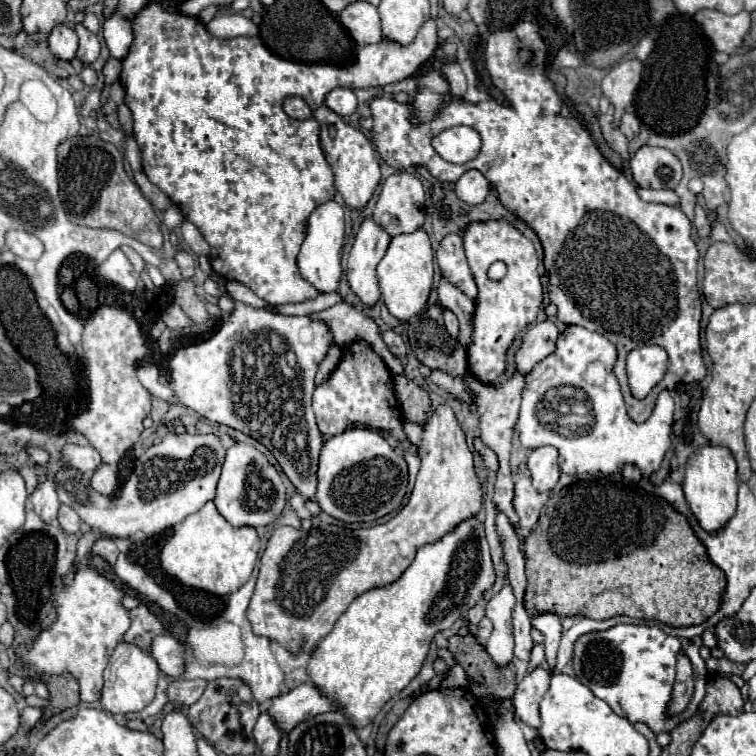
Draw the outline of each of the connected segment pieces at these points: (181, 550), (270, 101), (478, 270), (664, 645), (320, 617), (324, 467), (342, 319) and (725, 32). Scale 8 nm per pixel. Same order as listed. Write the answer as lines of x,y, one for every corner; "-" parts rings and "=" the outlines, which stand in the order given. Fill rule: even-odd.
206,502
198,512
190,514
186,520
182,520
176,526
174,534
162,548
160,562
162,570
178,578
182,584
218,596
226,596
230,592
236,592
248,582
258,558
258,550
260,550
260,540
254,528
244,526
234,530
218,514
214,502
=
148,4
136,18
134,18
134,44
130,48
130,54
122,60
122,76
120,82
126,88
126,104
132,110
132,118
134,118
134,138
142,150
142,170
148,176
148,180
152,184
156,184
164,194
170,196
170,200
182,210
184,218
190,220
192,224
198,226
198,230
202,232
202,236
206,238
206,242
210,244
210,264
214,268
214,272
222,274
224,280
236,280
246,284
258,298
266,300
268,304
288,304
288,302
302,302
308,298
316,298
318,292
314,290
312,284
308,284
296,266
296,254
300,250
300,244
304,240
304,232
306,232
306,220
310,216
310,212
326,202
332,200
336,194
334,188
334,174
324,158
322,146
320,146
320,126
314,118
308,120
294,120
290,116
284,114
282,110
282,100
288,96
300,96
308,102
308,106
312,110
316,110
318,106
322,106
324,96
334,90
334,88
370,88
370,86
384,86
384,84
392,84
392,82
400,82
404,78
414,76
422,64
426,64
432,56
434,50
438,46
438,34
436,34
436,20
428,18
426,24
422,24
422,28
418,30
418,36
414,42
410,42
408,46
402,46
394,40
386,40
382,38
378,44
368,44
364,48
358,50
356,56
356,64
348,66
348,68
338,68
338,66
326,66
326,64
304,64
304,62
290,62
290,60
282,60
274,54
270,54
262,40
258,36
254,38
230,38
230,40
222,40
212,36
206,26
192,16
184,16
184,14
172,14
162,10
158,4
=
504,220
472,222
462,238
468,264
480,290
474,312
474,342
468,346
468,370
480,382
492,384
504,372
506,350
512,346
514,336
536,320
542,306
542,284
536,270
538,258
532,242
-
496,260
504,260
508,264
506,276
498,282
490,280
486,274
490,264
=
618,624
604,632
590,632
576,640
574,646
574,676
586,684
594,696
604,700
618,716
630,720
632,724
644,722
650,726
654,734
670,732
680,722
688,720
704,698
708,670
698,650
702,646
702,638
674,638
664,634
656,626
634,626
634,624
-
684,652
692,660
694,668
694,696
688,708
676,716
670,716
668,704
672,700
672,684
676,674
676,654
=
446,404
438,406
426,426
406,422
404,432
406,438
418,446
422,466
408,504
392,520
360,530
342,530
334,524
322,524
318,528
312,528
306,538
300,538
300,530
292,526
278,526
272,532
268,546
260,558
260,574
248,606
248,620
254,634
278,642
292,654
310,652
326,634
332,632
334,622
344,614
354,598
358,598
366,590
380,588
398,580
402,572
412,564
420,546
440,540
442,536
452,532
462,520
474,518
480,512
482,486
474,472
472,452
466,444
466,436
458,426
452,408
=
352,428
332,436
322,446
316,502
322,512
344,522
372,522
402,504
408,486
408,464
378,432
=
338,302
332,308
312,314
312,318
322,320
328,324
336,344
340,348
346,348
350,342
366,342
372,346
372,350
382,356
384,364
388,366
388,370
392,374
402,374
402,364
390,354
390,350
386,348
386,344
382,342
380,336
380,328
376,326
376,322
368,316
364,316
362,312
358,312
356,308
352,308
346,302
=
702,10
694,16
694,20
704,28
706,36
712,40
714,50
734,54
750,28
750,14
740,12
728,16
718,10

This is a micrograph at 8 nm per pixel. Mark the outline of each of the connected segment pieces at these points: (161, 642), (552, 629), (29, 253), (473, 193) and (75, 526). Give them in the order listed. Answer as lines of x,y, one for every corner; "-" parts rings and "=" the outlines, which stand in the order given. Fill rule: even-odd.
162,634
154,636
150,648
146,650
158,664
158,668
168,676
180,676
184,672
184,644
180,644
174,636
=
538,614
538,616
532,616
532,626
538,628
544,634
546,662
548,662
550,670
554,670
554,666
556,666
556,650
558,650
560,634
562,634
560,618
556,614
=
10,230
6,232
6,246
20,258
28,258
28,260
38,260
42,256
42,242
34,236
28,234
24,230
=
468,170
458,182
456,182
456,194
464,204
476,206
482,204
484,198
490,192
488,180
478,170
=
60,506
60,512
58,512
58,522
62,526
62,530
66,534
76,534
80,530
80,518
78,514
70,508
70,506

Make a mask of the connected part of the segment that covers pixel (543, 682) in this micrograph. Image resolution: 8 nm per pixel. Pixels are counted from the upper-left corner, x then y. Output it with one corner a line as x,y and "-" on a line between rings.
536,668
534,672
526,674
524,680
518,684
516,692
514,692
514,708
516,708
516,716
532,726
532,728
540,728
540,714
538,714
538,706
542,696
546,694
550,686
550,672
544,668

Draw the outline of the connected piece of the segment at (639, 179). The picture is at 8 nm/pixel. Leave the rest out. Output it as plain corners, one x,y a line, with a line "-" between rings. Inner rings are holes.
642,146
630,158
630,170
636,184
644,188
674,190
682,178
680,160
666,148

